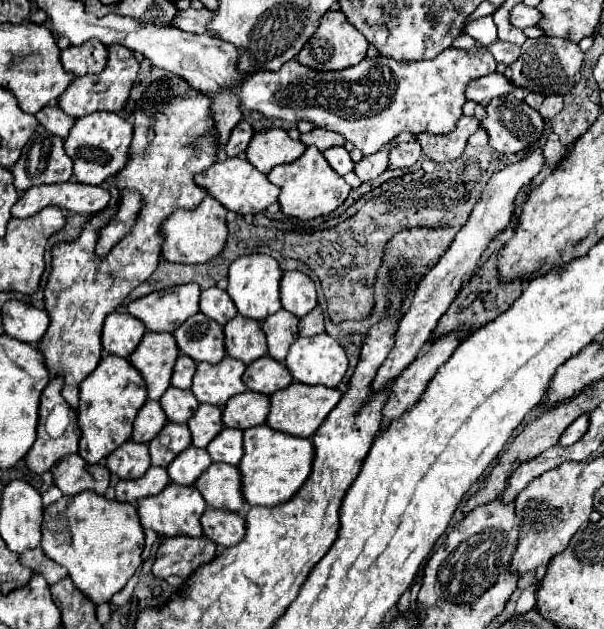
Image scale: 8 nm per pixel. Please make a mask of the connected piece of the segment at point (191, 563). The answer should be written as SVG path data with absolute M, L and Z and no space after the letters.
M170 537L160 543L152 573L158 579L168 579L170 575L188 579L200 565L210 563L214 557L216 545L208 537Z

